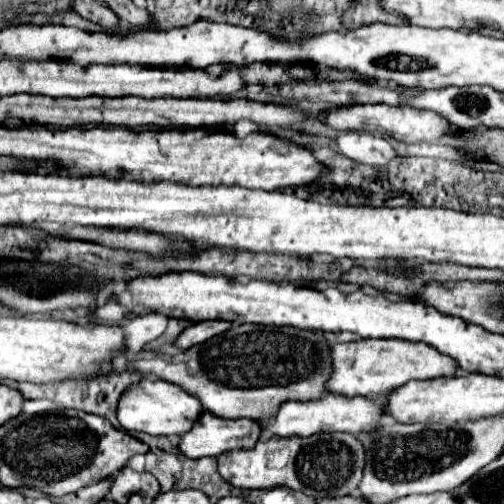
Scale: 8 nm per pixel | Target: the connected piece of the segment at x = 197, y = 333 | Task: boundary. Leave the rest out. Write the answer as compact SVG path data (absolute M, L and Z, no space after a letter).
M200 321L196 325L190 325L186 327L174 341L174 347L178 349L190 349L192 345L198 345L198 343L204 343L208 341L210 337L214 335L220 335L228 329L230 323L226 321Z

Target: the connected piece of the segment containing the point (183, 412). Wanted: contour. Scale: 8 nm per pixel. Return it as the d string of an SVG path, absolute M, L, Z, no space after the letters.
M142 379L142 383L134 383L122 393L122 399L116 407L116 417L126 431L144 431L150 435L182 435L190 431L194 421L204 413L202 405L196 397L182 391L178 385L168 381L150 381Z

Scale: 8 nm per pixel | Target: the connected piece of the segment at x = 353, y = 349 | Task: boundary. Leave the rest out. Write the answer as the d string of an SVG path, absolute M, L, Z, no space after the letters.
M358 339L330 347L332 373L326 381L328 393L338 395L384 395L408 383L410 379L436 379L450 377L456 371L456 361L438 353L426 343L412 343L402 339Z

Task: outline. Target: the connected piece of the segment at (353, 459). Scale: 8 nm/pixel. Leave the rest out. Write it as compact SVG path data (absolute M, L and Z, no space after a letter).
M320 433L310 437L290 439L258 439L252 449L234 449L216 457L218 473L240 489L272 489L288 487L302 491L304 495L322 497L344 497L350 495L362 479L362 467L366 463L362 443L350 433Z

